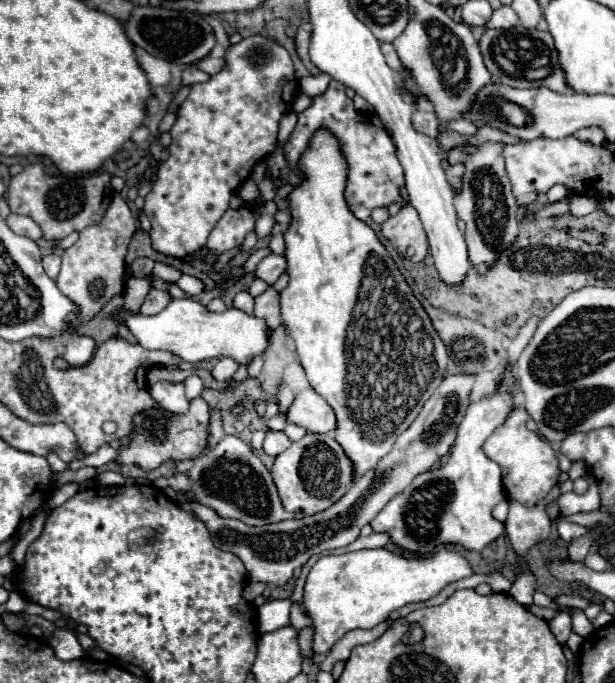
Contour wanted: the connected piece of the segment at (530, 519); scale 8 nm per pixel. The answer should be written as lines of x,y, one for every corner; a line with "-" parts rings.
555,485
543,502
535,506
525,506
517,500
509,500
509,516
505,522
507,536
511,540
511,546
525,554
535,542
543,540
551,532
551,518
547,516
547,505
555,501
561,494
560,487

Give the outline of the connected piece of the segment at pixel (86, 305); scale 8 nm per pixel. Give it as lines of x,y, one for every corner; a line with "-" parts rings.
117,194
107,208
101,224
89,226
79,234
79,240
63,252
63,266
57,276
59,290
77,302
81,308
79,316
69,316
71,324
91,320
113,296
123,292
125,286
125,254
133,234
139,230
137,218
131,214
129,206

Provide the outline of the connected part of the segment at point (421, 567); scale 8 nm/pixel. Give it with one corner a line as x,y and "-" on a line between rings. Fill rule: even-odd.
441,546
439,552
429,558
407,558
403,554
389,552
387,548
321,556
307,576
303,604
293,604
291,608
291,624
297,630
313,626
313,652
323,654
329,652
345,632
355,628
375,628
385,622
393,610
413,602
427,602
447,584
471,574
473,570
469,560
447,546

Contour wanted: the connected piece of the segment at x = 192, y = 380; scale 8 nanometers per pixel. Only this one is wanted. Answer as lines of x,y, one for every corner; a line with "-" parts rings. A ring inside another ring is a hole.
197,374
189,376
189,378
185,380
185,390
187,390
187,398
189,398
189,400
193,400
193,398
201,396
201,390
203,390
203,380
201,380

